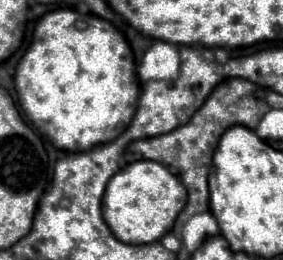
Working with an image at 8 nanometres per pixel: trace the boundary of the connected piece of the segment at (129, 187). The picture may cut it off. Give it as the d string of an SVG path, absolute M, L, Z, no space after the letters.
M142 160L128 164L112 176L102 198L102 212L106 224L120 242L150 244L158 242L164 234L172 230L174 220L184 208L186 200L186 188L166 166L154 160Z

